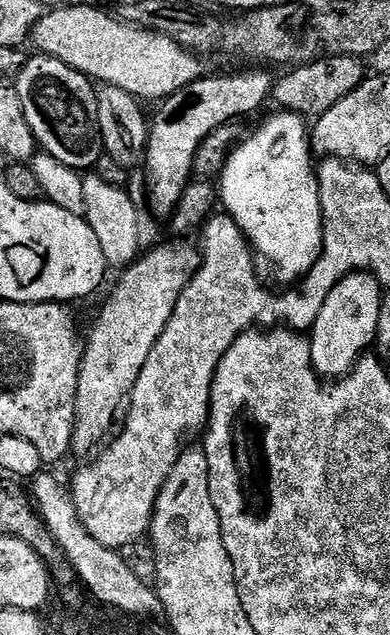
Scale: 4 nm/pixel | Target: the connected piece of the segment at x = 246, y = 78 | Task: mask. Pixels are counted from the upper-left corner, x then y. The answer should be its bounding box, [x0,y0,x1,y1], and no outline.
[144,68,275,219]

